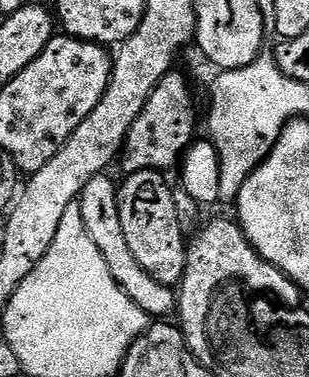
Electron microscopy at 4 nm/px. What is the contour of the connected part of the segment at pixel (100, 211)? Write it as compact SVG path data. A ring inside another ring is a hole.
M102 175L91 179L87 187L83 187L79 204L83 215L83 227L87 227L87 236L95 247L99 247L99 255L103 255L103 263L107 263L107 271L111 271L111 279L119 283L119 287L150 318L165 319L169 312L176 310L179 297L168 285L160 285L131 255L131 247L127 247L127 239L123 239L123 223L119 223L119 192L118 182L112 181L109 175Z

